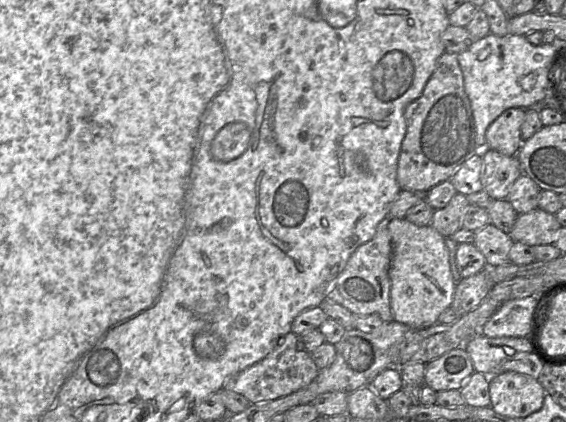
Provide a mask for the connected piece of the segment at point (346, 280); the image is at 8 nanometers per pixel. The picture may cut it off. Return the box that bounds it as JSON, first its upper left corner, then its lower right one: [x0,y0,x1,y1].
[327,218,393,323]

